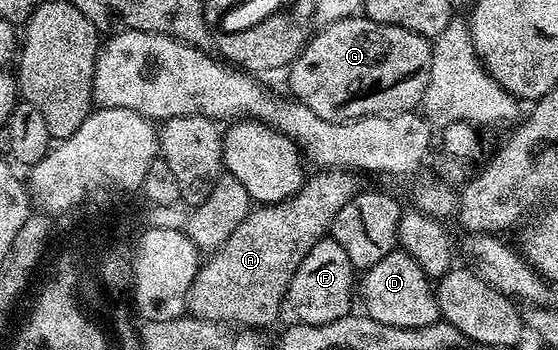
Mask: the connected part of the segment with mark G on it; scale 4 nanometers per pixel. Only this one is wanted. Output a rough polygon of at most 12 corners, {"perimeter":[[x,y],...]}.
{"perimeter":[[364,16],[320,27],[288,93],[328,122],[422,105],[432,41]]}

